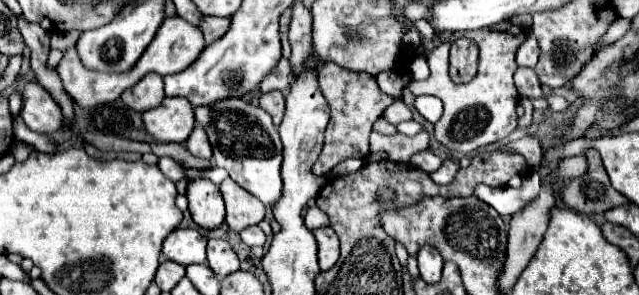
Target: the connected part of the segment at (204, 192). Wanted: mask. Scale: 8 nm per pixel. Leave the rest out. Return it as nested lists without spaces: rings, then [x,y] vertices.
[[[203,177],[191,179],[187,185],[189,213],[203,229],[217,229],[225,221],[225,201],[219,187]]]

